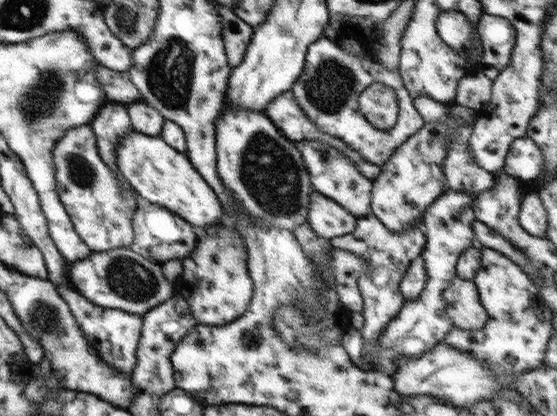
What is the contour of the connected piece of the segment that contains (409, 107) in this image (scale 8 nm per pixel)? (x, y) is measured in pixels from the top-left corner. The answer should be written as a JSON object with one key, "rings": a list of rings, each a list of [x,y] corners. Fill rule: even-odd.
{"rings":[[[325,36],[311,44],[306,61],[302,77],[291,90],[295,99],[316,127],[332,137],[344,140],[344,143],[356,153],[360,153],[364,160],[376,166],[384,166],[395,153],[395,149],[408,138],[414,137],[426,124],[399,71],[388,70],[379,61],[373,61],[366,55],[354,56],[342,50],[336,41],[330,41]],[[374,83],[382,83],[396,92],[397,122],[388,131],[374,127],[360,111],[359,96]]]}

